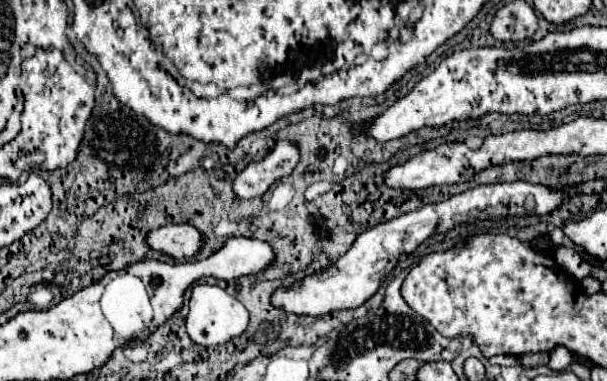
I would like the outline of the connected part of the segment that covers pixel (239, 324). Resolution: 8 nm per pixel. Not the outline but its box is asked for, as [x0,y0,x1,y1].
[185,284,249,346]

